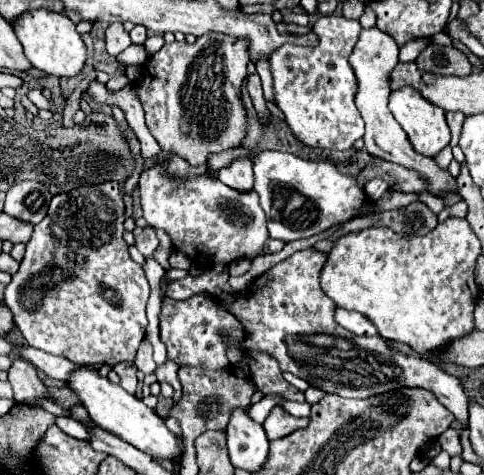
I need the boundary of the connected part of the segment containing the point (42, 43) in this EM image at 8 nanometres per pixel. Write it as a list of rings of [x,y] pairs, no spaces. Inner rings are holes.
[[[45,8],[25,12],[13,24],[13,30],[19,42],[23,44],[25,56],[37,70],[57,76],[57,78],[71,78],[83,70],[83,64],[87,60],[87,50],[85,50],[81,36],[75,30],[75,24],[65,14],[55,14]]]

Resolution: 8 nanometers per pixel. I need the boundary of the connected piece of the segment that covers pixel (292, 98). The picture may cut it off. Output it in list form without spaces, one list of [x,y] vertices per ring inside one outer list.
[[[319,16],[315,26],[311,28],[319,36],[317,48],[305,48],[295,44],[283,44],[279,50],[271,54],[271,72],[275,80],[275,102],[285,114],[285,122],[293,136],[311,148],[329,148],[329,150],[349,150],[355,140],[363,138],[365,124],[361,120],[359,110],[355,108],[355,92],[357,78],[353,68],[349,66],[349,56],[359,40],[361,26],[357,20],[349,20],[345,16]]]

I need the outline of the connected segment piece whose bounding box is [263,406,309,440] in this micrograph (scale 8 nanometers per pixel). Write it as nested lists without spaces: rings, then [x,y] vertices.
[[[275,406],[271,410],[271,414],[267,416],[263,428],[267,432],[267,438],[269,440],[277,440],[277,438],[283,438],[299,428],[305,428],[309,424],[309,418],[295,418],[291,414],[287,414],[283,408]]]

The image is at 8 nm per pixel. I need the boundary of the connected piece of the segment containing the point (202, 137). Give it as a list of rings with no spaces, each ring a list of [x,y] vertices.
[[[207,34],[197,38],[195,44],[171,42],[163,44],[157,54],[151,54],[141,66],[135,92],[145,110],[145,122],[161,150],[171,156],[181,156],[189,164],[207,164],[211,154],[237,148],[247,136],[247,112],[241,104],[241,82],[247,78],[247,48],[245,40],[237,40],[225,34]]]

